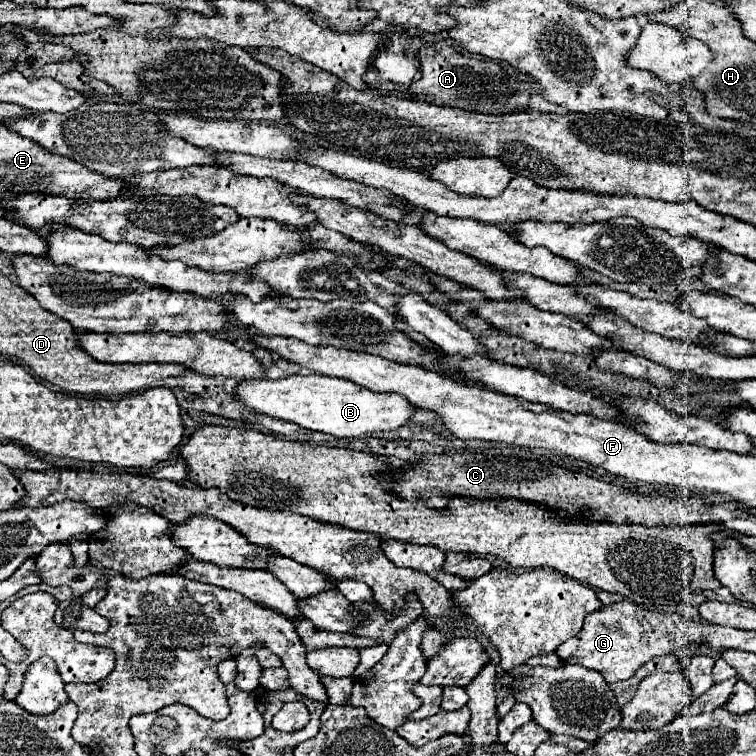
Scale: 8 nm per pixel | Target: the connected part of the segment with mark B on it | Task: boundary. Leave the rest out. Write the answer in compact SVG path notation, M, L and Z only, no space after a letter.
M308 374L308 376L288 376L284 380L256 380L240 382L236 386L238 396L248 408L268 414L272 418L294 422L306 430L326 432L336 438L360 438L374 432L388 432L404 426L416 406L410 404L400 394L372 392L344 378Z

